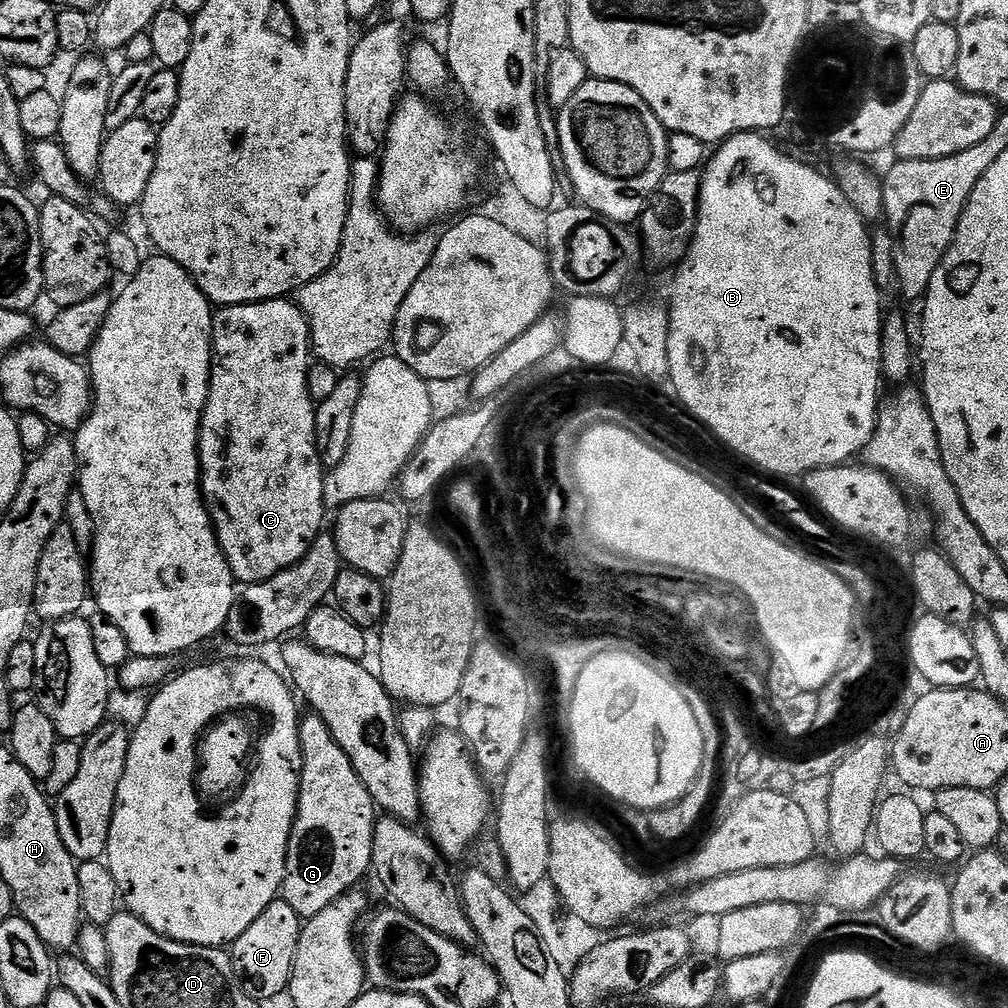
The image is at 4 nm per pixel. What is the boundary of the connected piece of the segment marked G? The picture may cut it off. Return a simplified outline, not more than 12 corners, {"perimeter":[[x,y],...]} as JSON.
{"perimeter":[[300,721],[282,898],[302,918],[372,866],[376,803],[334,734]]}

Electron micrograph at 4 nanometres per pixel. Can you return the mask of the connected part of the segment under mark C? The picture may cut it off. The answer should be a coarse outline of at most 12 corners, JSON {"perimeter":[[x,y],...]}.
{"perimeter":[[291,299],[212,317],[200,490],[241,585],[325,531]]}

